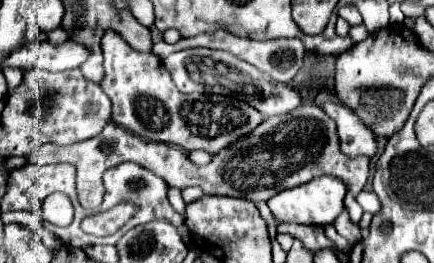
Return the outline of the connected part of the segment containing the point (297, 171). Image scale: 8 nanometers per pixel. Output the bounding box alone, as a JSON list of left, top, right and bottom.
[27,104,369,224]

